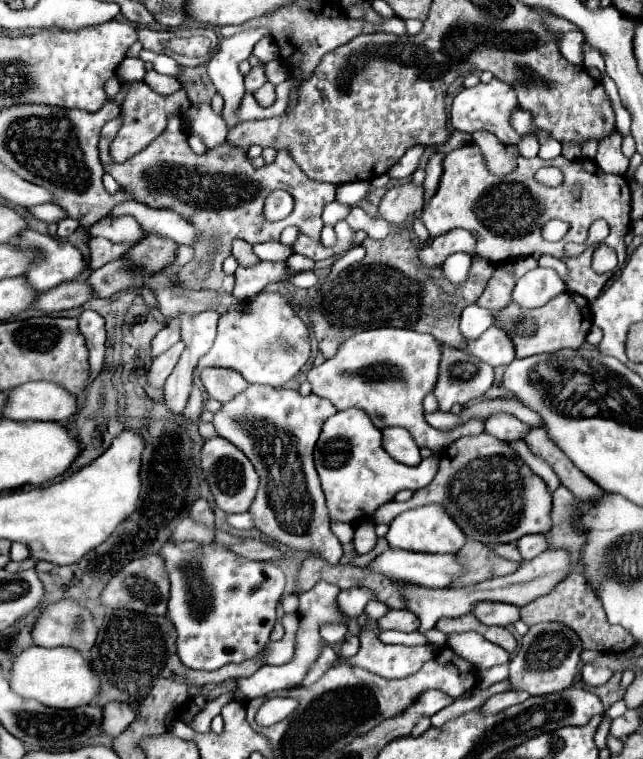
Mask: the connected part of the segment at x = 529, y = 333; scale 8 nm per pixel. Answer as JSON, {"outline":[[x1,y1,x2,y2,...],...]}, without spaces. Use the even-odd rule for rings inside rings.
{"outline":[[563,292,545,306,533,310,519,308,511,302,495,316,495,324,499,324,513,338,517,358,527,358,535,354,551,354,563,348,579,348,585,342,585,336,591,328,591,312,589,302,583,296]]}

